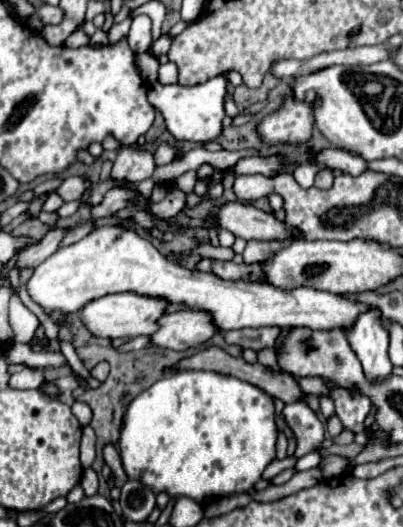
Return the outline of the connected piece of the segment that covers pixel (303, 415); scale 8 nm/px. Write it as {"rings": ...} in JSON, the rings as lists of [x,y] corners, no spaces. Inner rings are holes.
{"rings":[[[302,401],[288,403],[288,405],[284,405],[282,415],[284,415],[286,425],[294,431],[296,441],[298,441],[298,447],[294,453],[296,459],[300,459],[308,451],[320,447],[320,443],[324,439],[324,425],[320,423],[316,413],[306,403],[302,403]]]}

